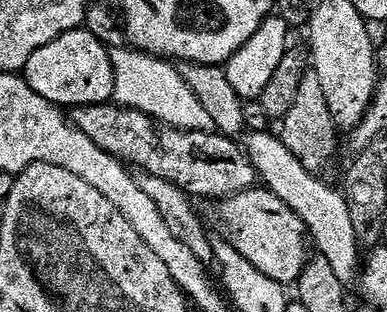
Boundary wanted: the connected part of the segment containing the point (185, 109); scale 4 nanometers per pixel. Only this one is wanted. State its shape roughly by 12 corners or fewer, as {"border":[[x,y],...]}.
{"border":[[114,47],[116,106],[175,133],[217,127],[176,66]]}

